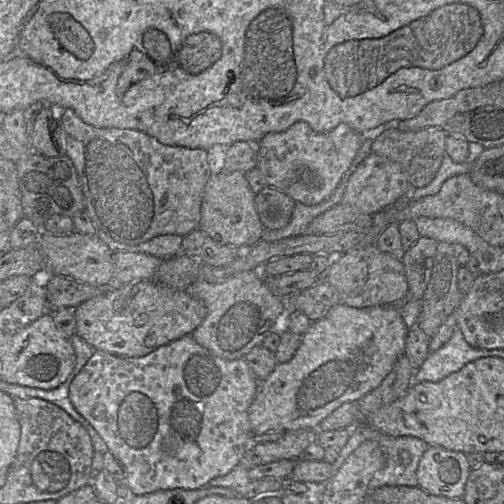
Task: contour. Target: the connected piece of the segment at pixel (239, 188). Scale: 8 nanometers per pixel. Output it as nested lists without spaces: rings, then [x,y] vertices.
[[[223,170],[212,174],[204,188],[198,229],[221,244],[236,248],[252,246],[265,232],[255,208],[255,196],[244,172]]]

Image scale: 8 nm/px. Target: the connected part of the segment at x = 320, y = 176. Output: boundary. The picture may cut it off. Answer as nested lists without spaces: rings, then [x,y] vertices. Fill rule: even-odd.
[[[296,122],[283,132],[272,132],[257,143],[257,165],[265,187],[273,187],[296,203],[316,205],[328,198],[348,170],[362,145],[361,134],[347,124],[327,132],[314,131],[305,122]]]

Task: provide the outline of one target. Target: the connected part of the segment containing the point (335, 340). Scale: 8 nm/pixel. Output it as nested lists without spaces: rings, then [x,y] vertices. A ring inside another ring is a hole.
[[[338,303],[331,307],[329,311],[320,319],[314,321],[301,337],[301,344],[293,356],[286,363],[277,363],[274,371],[267,379],[259,382],[256,396],[248,410],[248,418],[254,435],[267,433],[285,433],[300,429],[316,430],[319,424],[328,417],[333,411],[344,403],[357,403],[362,397],[375,390],[391,372],[398,358],[404,354],[405,341],[409,328],[405,325],[398,309],[393,305],[372,306],[365,308],[354,308],[344,303]]]

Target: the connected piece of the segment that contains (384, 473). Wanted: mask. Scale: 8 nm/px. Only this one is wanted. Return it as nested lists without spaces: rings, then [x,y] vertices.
[[[358,425],[351,429],[347,443],[341,448],[336,461],[332,464],[333,475],[340,469],[350,454],[353,453],[363,442],[368,440],[376,441],[386,456],[385,465],[374,473],[369,483],[369,492],[382,486],[418,486],[418,465],[429,445],[425,441],[412,436],[393,437],[386,435],[368,425]]]

